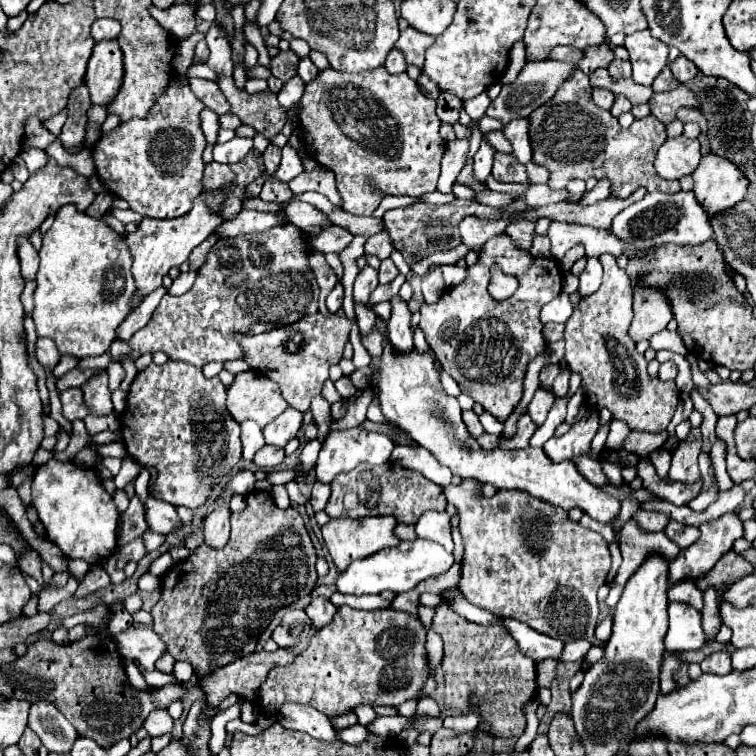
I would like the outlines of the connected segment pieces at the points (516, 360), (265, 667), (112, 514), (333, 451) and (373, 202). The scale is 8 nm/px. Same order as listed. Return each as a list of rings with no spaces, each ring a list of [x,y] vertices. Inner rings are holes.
[[[501,233],[481,247],[477,263],[467,265],[467,277],[463,283],[445,289],[437,303],[421,305],[419,327],[425,331],[425,339],[441,363],[441,369],[457,381],[461,391],[471,395],[475,403],[481,403],[487,413],[505,421],[523,397],[523,379],[529,361],[533,361],[537,355],[543,355],[547,349],[539,311],[559,293],[559,263],[549,261],[547,271],[539,259],[531,257],[527,251],[517,247],[509,235]],[[493,265],[499,265],[503,273],[515,275],[519,279],[517,291],[505,301],[495,301],[487,293],[489,269]],[[485,367],[491,371],[483,381]]]
[[[279,647],[277,651],[255,651],[247,657],[241,657],[225,667],[219,667],[213,675],[203,679],[203,691],[209,697],[211,705],[221,703],[229,693],[237,693],[255,701],[257,689],[275,665],[287,665],[295,659],[293,649]]]
[[[49,459],[45,465],[39,465],[33,475],[31,483],[31,503],[39,513],[39,519],[45,525],[45,535],[49,541],[53,541],[65,557],[69,559],[85,559],[87,563],[95,565],[101,563],[105,557],[109,557],[115,547],[117,547],[117,525],[119,525],[119,515],[115,509],[115,503],[111,495],[103,489],[101,477],[95,469],[83,469],[77,467],[73,461],[57,461]]]
[[[363,429],[331,431],[327,435],[321,451],[319,451],[319,459],[317,459],[317,465],[315,465],[317,479],[323,481],[323,483],[331,483],[331,479],[337,473],[347,473],[353,467],[357,467],[357,463],[361,463],[361,461],[367,461],[367,463],[373,463],[373,465],[383,465],[383,463],[389,461],[393,447],[395,447],[393,441],[385,435],[379,435],[379,433],[367,433]]]
[[[331,67],[319,71],[319,75],[315,77],[313,83],[307,83],[305,85],[305,93],[303,97],[299,99],[297,103],[299,107],[299,127],[303,131],[303,137],[305,137],[305,149],[309,153],[309,157],[313,157],[319,165],[331,169],[335,173],[335,179],[337,179],[337,189],[343,197],[343,209],[353,213],[353,215],[371,215],[377,207],[379,207],[379,201],[381,197],[375,197],[375,193],[371,191],[369,187],[369,181],[375,183],[375,187],[379,189],[381,195],[423,195],[423,193],[429,193],[429,191],[435,191],[437,187],[437,179],[439,179],[439,161],[445,153],[445,141],[439,137],[439,117],[435,115],[435,101],[431,97],[425,97],[417,85],[417,81],[413,81],[407,73],[399,73],[399,75],[391,75],[387,73],[385,67],[377,67],[377,71],[361,71],[361,73],[339,73]]]

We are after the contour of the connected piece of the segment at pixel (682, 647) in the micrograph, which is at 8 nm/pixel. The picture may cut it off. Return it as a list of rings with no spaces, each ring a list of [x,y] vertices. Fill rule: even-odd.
[[[669,603],[669,631],[665,637],[665,647],[669,651],[697,651],[705,645],[705,631],[703,631],[703,613],[691,607],[689,603]]]

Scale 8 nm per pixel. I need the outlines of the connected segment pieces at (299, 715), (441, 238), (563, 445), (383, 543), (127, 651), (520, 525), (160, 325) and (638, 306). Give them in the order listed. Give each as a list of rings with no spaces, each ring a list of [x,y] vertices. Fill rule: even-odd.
[[[285,703],[279,713],[279,723],[285,729],[309,733],[313,739],[319,739],[319,741],[327,741],[327,743],[337,741],[337,731],[331,725],[329,717],[307,705]]]
[[[455,199],[447,205],[429,205],[429,203],[415,203],[407,209],[391,209],[385,211],[385,229],[389,231],[393,245],[403,253],[405,261],[409,265],[415,265],[423,257],[437,253],[437,251],[447,251],[459,245],[459,231],[457,225],[463,217],[467,215],[477,215],[477,217],[495,217],[497,209],[481,205],[477,201],[467,201],[467,199]]]
[[[587,415],[587,419],[577,421],[569,433],[563,437],[551,437],[543,449],[555,463],[571,459],[571,455],[589,455],[591,439],[599,429],[599,415]]]
[[[363,517],[363,519],[331,519],[321,527],[323,541],[331,553],[331,559],[339,571],[345,571],[351,561],[363,559],[367,555],[373,555],[379,549],[395,547],[399,539],[393,535],[393,527],[397,525],[391,517]]]
[[[131,625],[123,633],[113,635],[113,639],[123,659],[139,659],[139,663],[149,671],[155,669],[155,661],[165,651],[163,641],[155,635],[155,631],[151,631],[151,627],[145,625]]]
[[[463,479],[459,485],[445,485],[443,493],[447,503],[457,507],[459,531],[463,537],[463,571],[459,589],[469,603],[519,619],[539,633],[551,635],[561,641],[589,639],[595,643],[595,625],[599,617],[597,589],[605,583],[611,567],[611,555],[605,539],[599,533],[583,529],[579,521],[571,521],[567,511],[551,507],[523,491],[497,491],[493,497],[483,497],[475,479]]]
[[[291,223],[273,227],[271,231],[261,235],[239,235],[235,239],[219,239],[209,251],[203,269],[197,273],[193,287],[181,297],[165,295],[155,313],[151,315],[149,323],[129,339],[131,349],[139,353],[163,351],[171,361],[193,363],[199,369],[209,361],[241,359],[243,351],[231,339],[231,333],[263,333],[273,329],[277,323],[289,325],[301,319],[303,315],[317,313],[319,285],[309,267],[307,251],[309,247],[303,231]]]
[[[641,283],[633,293],[633,313],[635,317],[631,321],[629,335],[635,343],[663,331],[673,319],[667,297],[661,291],[645,289]]]

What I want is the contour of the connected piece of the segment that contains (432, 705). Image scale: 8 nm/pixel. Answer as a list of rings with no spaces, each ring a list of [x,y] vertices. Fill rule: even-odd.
[[[419,699],[419,705],[417,705],[417,717],[419,715],[431,715],[431,717],[437,717],[439,715],[439,707],[433,699]]]

